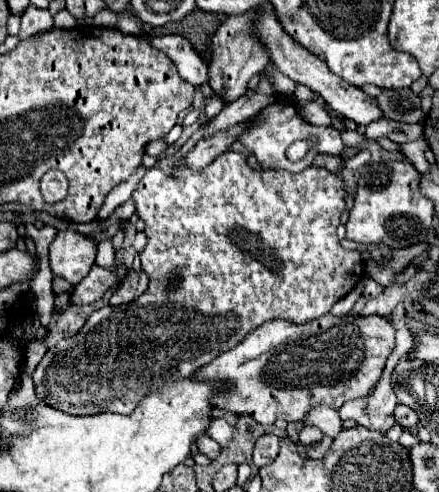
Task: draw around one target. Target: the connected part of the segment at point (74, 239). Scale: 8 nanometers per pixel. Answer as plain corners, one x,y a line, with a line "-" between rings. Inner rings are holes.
63,230
49,246
49,262
55,276
79,284
91,270
97,256
97,242
93,236
79,234
75,230

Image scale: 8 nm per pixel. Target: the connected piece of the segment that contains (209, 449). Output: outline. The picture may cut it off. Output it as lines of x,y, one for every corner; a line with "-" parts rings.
199,436
197,440
197,448
201,454
205,454
207,458
215,460
221,454
221,446
211,438
211,436

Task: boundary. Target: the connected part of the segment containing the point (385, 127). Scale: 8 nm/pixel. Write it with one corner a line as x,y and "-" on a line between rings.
377,120
375,124
369,124
367,126
367,132
365,136
369,140
375,140
375,138
389,138
397,144
407,144
407,142
413,142
417,138
423,136
423,126
421,124
405,124
405,122
393,122
393,120

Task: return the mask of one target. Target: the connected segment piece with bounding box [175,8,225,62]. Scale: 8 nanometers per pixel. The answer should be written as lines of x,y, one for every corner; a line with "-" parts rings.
195,8
189,16
185,16
183,20
175,22
175,34
185,36
191,46
195,48
195,52
209,62
211,56
211,36
215,34
215,28
225,20
225,16
217,16
217,14
209,14
205,10

